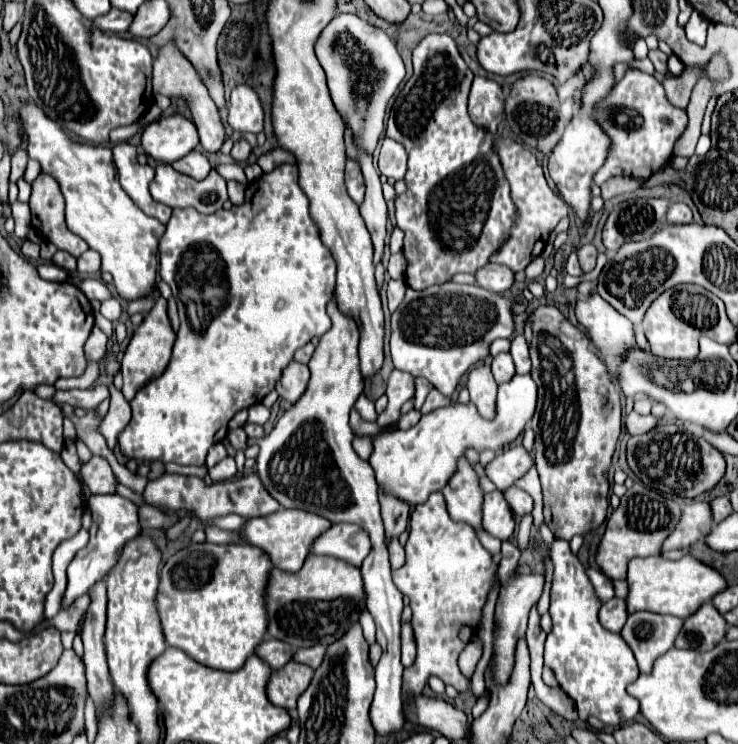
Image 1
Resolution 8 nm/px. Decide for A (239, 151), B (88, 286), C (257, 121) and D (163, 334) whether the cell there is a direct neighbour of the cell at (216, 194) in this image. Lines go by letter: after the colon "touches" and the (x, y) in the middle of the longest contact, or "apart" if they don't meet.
A: apart
B: apart
C: apart
D: apart

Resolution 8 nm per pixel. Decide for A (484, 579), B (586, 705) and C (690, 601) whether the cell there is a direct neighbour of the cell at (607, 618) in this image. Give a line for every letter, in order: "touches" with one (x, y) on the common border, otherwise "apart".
A: apart
B: touches (601, 624)
C: touches (625, 607)

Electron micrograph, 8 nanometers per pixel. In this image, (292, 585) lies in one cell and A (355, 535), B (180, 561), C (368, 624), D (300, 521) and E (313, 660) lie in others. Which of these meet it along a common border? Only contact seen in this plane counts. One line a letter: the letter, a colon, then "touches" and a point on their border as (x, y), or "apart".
A: touches (337, 559)
B: touches (264, 601)
C: touches (360, 612)
D: touches (291, 571)
E: touches (310, 645)

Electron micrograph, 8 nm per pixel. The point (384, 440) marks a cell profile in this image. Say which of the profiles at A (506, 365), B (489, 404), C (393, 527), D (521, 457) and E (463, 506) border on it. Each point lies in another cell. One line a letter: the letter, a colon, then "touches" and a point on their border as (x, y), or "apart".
A: touches (508, 381)
B: touches (495, 407)
C: touches (397, 499)
D: touches (505, 447)
E: touches (452, 473)

